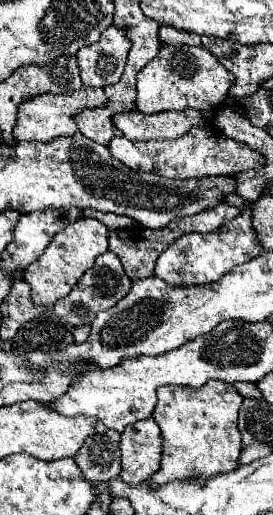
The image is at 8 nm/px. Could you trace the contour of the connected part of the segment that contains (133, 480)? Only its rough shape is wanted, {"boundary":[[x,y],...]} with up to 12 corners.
{"boundary":[[130,423],[120,441],[120,479],[134,487],[160,469],[160,427]]}

